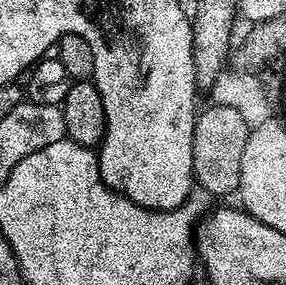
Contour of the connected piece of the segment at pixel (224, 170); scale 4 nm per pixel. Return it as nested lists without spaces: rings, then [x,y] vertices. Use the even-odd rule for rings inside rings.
[[[209,104],[199,111],[196,120],[196,136],[194,139],[194,161],[192,172],[197,187],[208,194],[235,195],[239,188],[242,152],[246,151],[250,123],[242,113],[234,107]],[[208,193],[208,194],[207,194]]]

